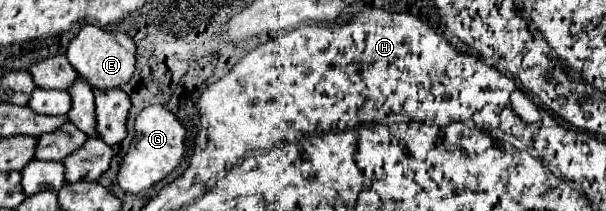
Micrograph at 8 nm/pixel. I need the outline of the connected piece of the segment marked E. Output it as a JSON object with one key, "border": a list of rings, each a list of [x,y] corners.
{"border":[[[88,24],[70,42],[66,56],[68,56],[70,64],[76,68],[76,72],[92,88],[112,90],[112,88],[120,88],[130,82],[130,78],[134,74],[134,64],[136,64],[136,46],[126,32],[106,32],[98,26]]]}

